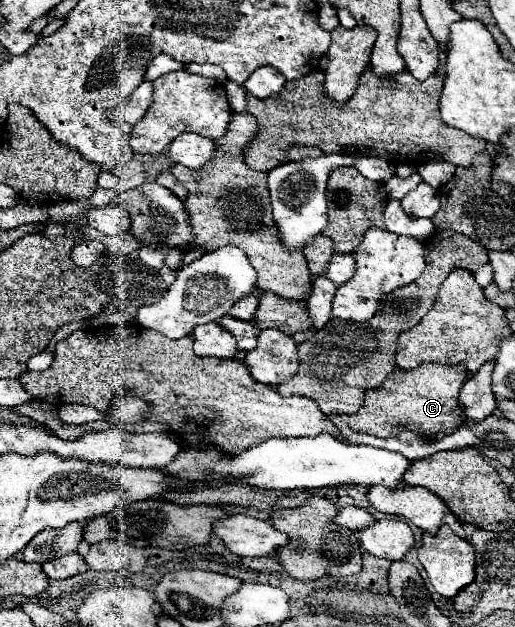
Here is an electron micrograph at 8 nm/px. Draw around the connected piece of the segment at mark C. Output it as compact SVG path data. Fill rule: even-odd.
M422 363L416 369L394 369L386 381L366 393L360 411L350 415L348 425L352 431L370 433L374 437L394 437L409 429L433 441L444 439L462 425L462 407L458 405L458 393L466 381L464 365L440 365Z

